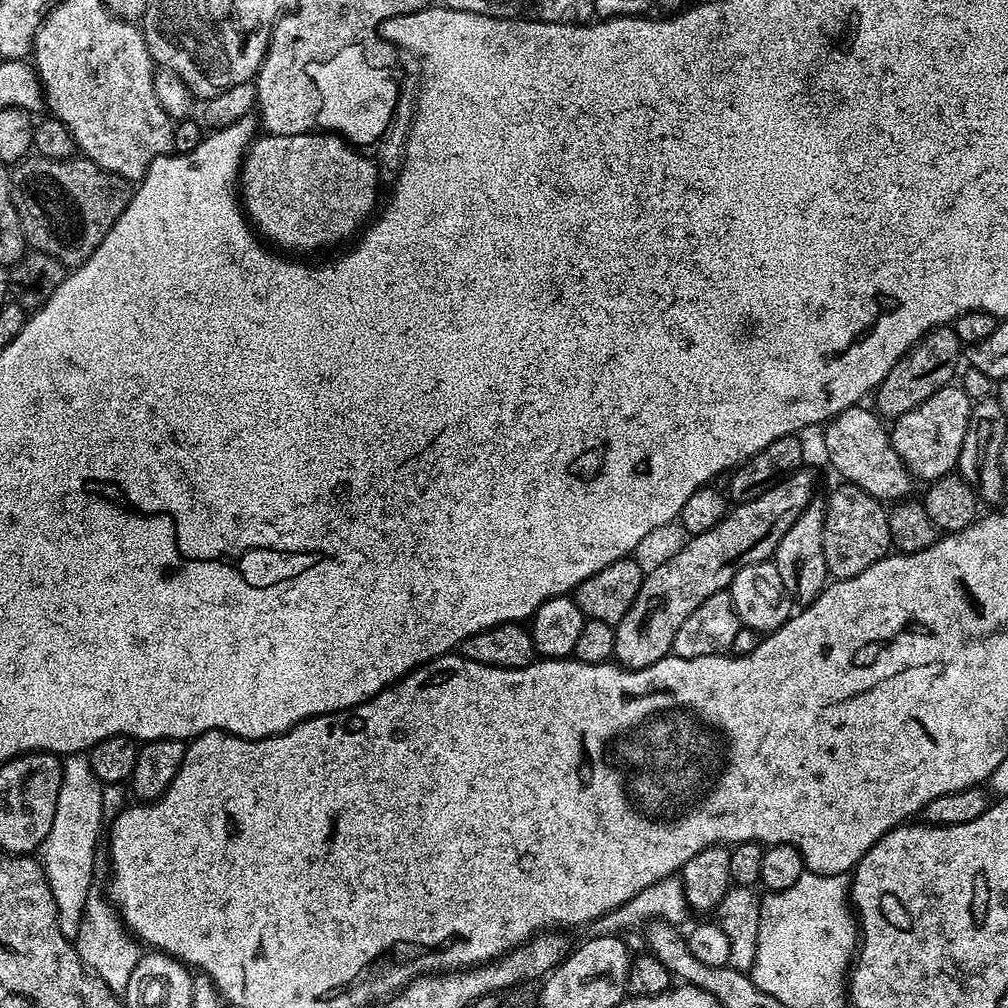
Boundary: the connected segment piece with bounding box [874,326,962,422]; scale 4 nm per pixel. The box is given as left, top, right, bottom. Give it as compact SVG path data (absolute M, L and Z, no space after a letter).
M941 326L926 333L921 340L903 356L898 363L882 378L875 390L874 408L885 421L897 420L902 414L922 406L926 398L938 394L938 390L949 387L957 379L962 368L962 345L955 327Z

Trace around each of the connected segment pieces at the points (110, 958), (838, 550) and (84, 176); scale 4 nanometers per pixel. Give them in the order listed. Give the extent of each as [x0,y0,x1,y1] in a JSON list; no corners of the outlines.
[[74,890,142,994],[822,482,892,580],[11,154,133,270]]

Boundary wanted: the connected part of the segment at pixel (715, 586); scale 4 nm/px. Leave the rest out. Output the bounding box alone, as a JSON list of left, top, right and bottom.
[612,470,817,668]

